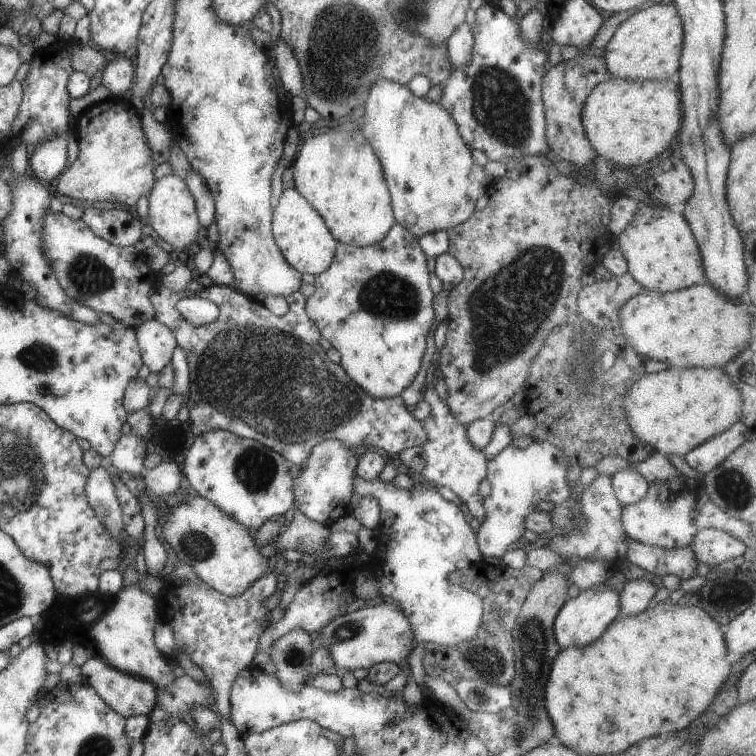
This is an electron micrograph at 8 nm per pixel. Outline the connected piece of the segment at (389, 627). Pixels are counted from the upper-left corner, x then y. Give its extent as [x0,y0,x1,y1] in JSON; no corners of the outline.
[315,600,414,670]

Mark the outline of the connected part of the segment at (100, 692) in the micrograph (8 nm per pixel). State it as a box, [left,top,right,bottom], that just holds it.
[80,653,157,719]

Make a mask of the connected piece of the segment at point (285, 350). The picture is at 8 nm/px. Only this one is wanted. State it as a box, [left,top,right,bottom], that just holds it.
[149,283,426,466]

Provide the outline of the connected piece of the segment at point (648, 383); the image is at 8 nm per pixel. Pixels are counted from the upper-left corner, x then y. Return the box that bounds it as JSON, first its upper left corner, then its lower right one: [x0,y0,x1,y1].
[622,366,742,456]

